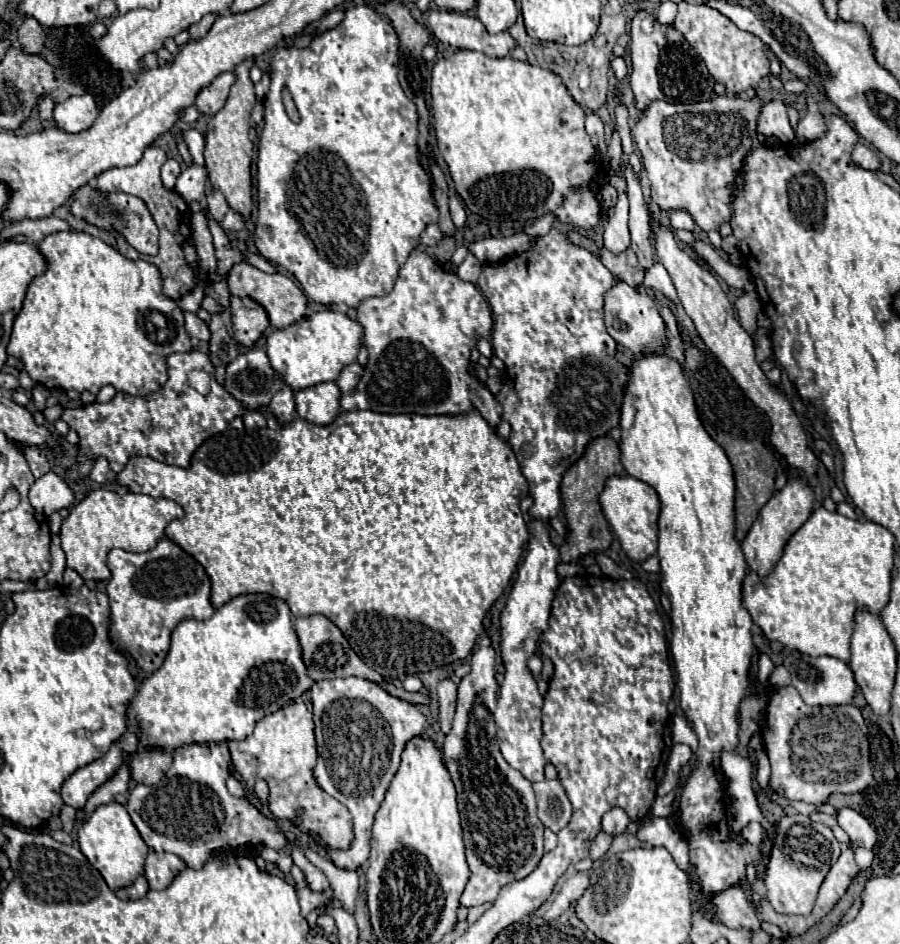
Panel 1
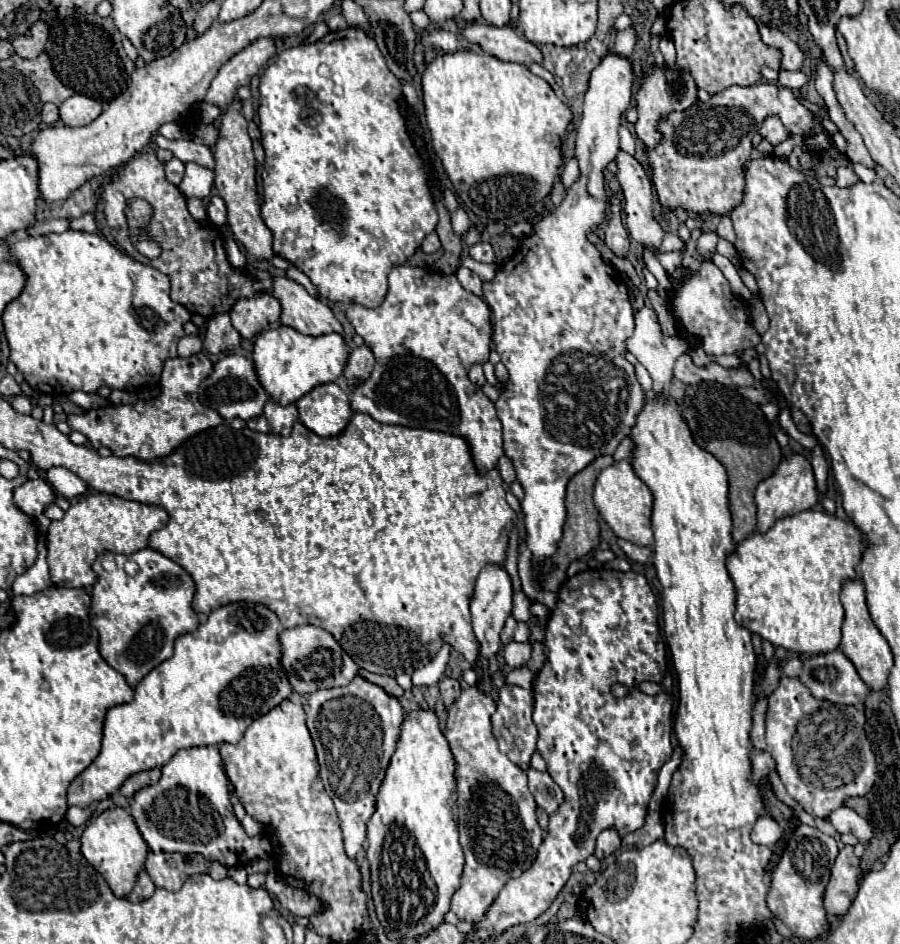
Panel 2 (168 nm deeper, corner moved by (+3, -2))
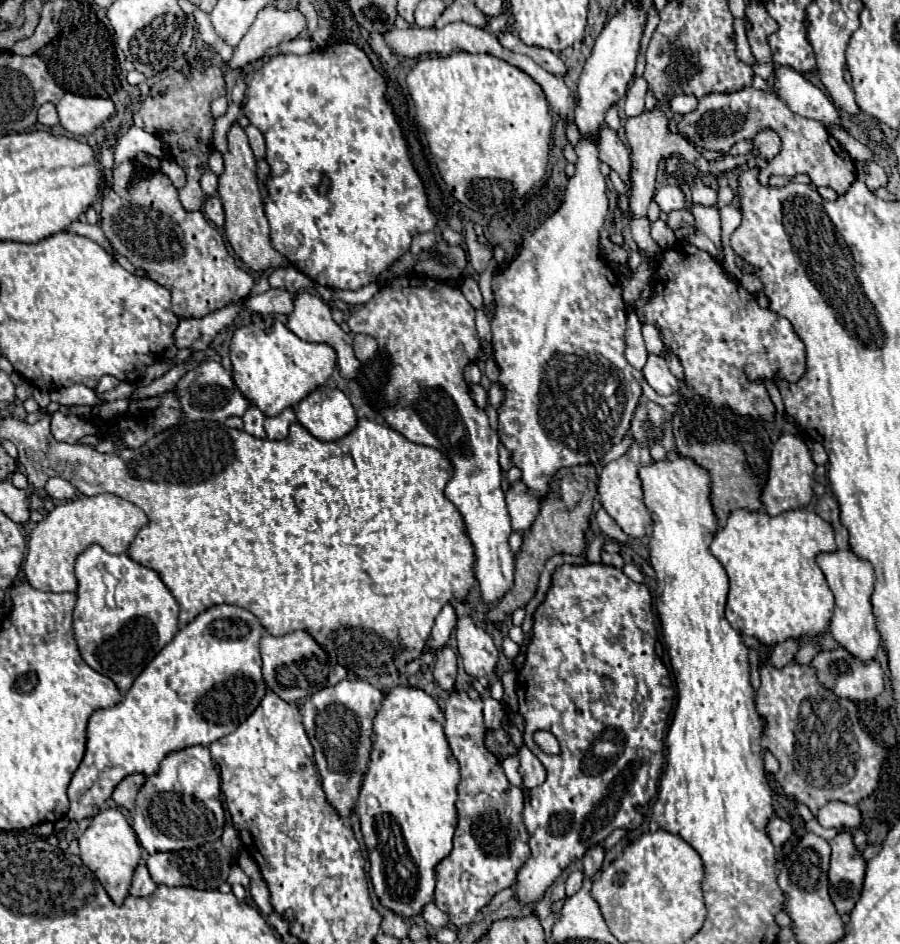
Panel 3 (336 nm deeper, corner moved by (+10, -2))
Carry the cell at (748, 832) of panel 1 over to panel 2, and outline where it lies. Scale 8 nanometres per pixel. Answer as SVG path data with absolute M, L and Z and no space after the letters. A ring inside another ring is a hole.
M769 815L761 817L751 833L751 839L759 845L767 845L767 847L775 847L775 843L781 839L783 829L779 827L779 823L775 819L771 819Z

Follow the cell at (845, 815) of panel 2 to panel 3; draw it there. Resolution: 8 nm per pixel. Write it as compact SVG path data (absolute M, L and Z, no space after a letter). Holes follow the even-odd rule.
M832 801L818 811L818 823L836 831L856 831L862 827L862 815L854 805Z

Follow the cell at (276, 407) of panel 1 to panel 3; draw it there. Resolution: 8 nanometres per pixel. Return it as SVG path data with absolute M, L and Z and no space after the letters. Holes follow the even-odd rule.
M284 409L276 417L266 417L264 429L268 439L286 439L288 437L288 427L296 421L296 415L292 409Z

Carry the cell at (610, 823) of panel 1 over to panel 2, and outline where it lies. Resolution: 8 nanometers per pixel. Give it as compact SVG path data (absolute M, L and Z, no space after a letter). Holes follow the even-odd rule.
M605 829L599 837L597 837L597 849L595 849L595 857L601 861L605 857L609 857L611 853L615 853L621 847L621 837L617 835L615 829Z

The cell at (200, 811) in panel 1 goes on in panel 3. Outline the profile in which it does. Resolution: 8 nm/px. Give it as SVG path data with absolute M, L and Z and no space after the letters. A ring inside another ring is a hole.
M192 745L180 751L172 751L160 763L160 771L150 775L136 797L136 807L132 815L132 829L138 837L138 843L148 851L180 851L180 849L196 849L204 843L218 841L222 837L224 827L224 807L220 801L220 773L210 759L208 747Z

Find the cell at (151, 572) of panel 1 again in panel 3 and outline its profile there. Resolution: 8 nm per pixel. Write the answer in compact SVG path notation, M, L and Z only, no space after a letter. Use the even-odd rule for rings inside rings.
M92 545L76 559L76 577L78 577L78 601L74 607L74 633L78 639L80 653L84 661L98 673L110 677L122 695L130 689L134 679L144 671L144 667L174 639L180 631L178 613L180 607L164 585L162 577L140 563L136 563L130 555L110 555L100 545Z

